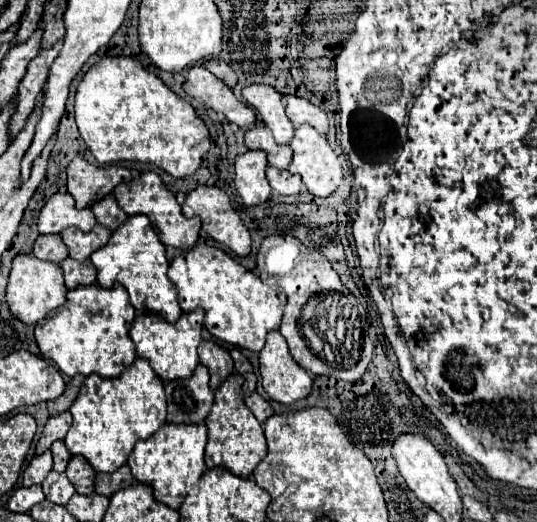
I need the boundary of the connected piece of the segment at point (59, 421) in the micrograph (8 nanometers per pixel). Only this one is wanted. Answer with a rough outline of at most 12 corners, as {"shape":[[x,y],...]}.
{"shape":[[71,413],[49,417],[37,443],[37,455],[65,439]]}

